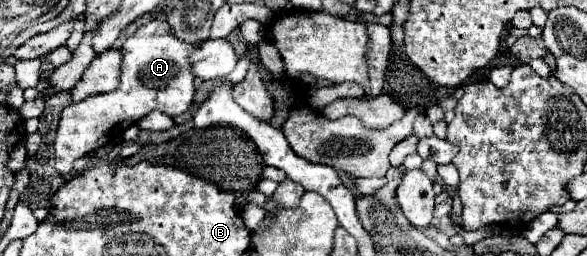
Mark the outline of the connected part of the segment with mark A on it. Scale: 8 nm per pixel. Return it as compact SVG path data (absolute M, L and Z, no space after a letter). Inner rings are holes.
M151 20L125 40L121 46L121 76L119 88L105 94L89 96L63 110L55 132L55 168L59 172L71 172L73 162L99 146L121 136L131 124L147 116L151 110L161 110L169 116L183 114L193 102L193 72L189 64L191 52L197 44L185 44L173 36L171 26L165 20Z

